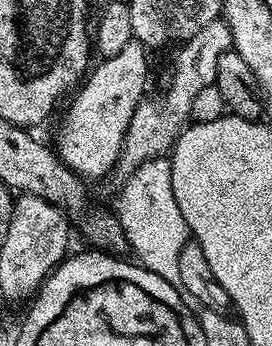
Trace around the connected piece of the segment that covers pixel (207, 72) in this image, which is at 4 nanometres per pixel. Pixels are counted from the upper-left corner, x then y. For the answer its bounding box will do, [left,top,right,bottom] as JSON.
[116,18,231,177]

